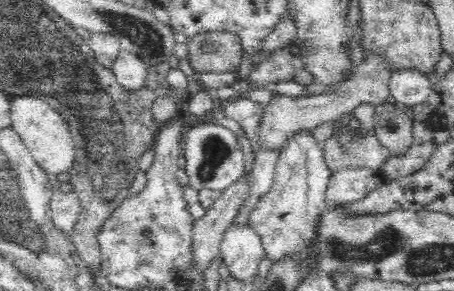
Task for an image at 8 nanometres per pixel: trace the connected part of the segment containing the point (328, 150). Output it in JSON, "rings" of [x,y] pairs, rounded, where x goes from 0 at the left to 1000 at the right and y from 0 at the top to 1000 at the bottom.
{"rings":[[[751,399],[751,416],[758,423],[758,460],[751,464],[751,478],[758,478],[760,512],[756,512],[751,491],[744,491],[744,474],[722,474],[711,505],[718,560],[731,595],[749,588],[753,581],[784,581],[784,574],[817,574],[819,581],[835,581],[835,574],[859,540],[861,519],[841,498],[841,488],[826,464],[802,464],[786,454],[778,440],[760,430],[773,426],[775,399]]]}

